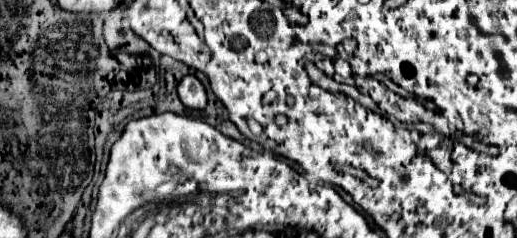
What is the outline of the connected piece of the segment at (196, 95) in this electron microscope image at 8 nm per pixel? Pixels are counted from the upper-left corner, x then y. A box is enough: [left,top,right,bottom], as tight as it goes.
[179,75,207,109]

